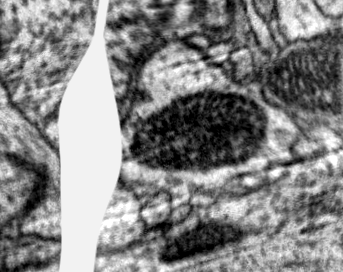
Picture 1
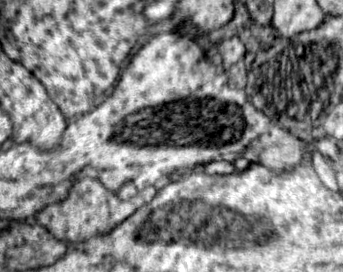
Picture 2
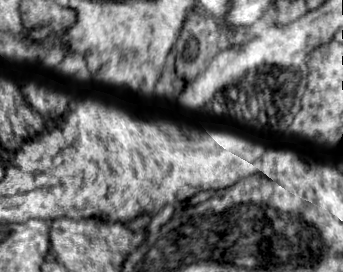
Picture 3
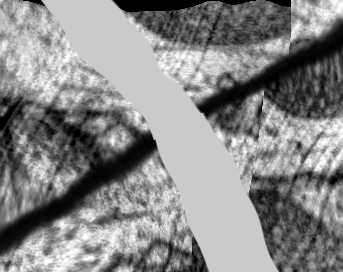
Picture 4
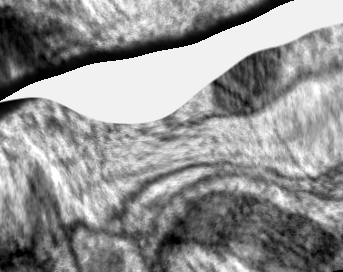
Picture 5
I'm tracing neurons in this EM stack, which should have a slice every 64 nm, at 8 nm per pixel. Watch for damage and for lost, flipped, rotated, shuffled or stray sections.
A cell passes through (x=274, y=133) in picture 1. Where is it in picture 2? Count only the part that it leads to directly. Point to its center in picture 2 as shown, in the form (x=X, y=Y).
(x=170, y=121)

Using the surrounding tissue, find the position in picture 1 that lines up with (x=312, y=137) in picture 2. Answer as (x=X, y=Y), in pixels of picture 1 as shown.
(x=338, y=131)

